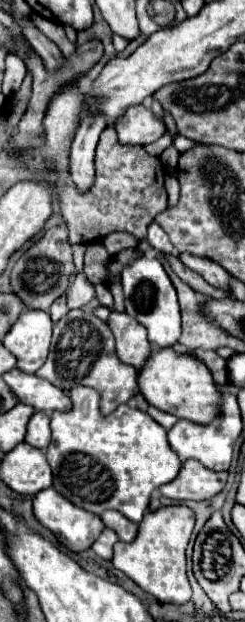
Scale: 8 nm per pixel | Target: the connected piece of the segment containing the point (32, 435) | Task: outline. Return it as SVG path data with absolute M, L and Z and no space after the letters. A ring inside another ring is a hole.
M35 411L27 425L27 443L31 443L37 449L47 449L51 441L51 429L49 429L49 415L43 411Z

